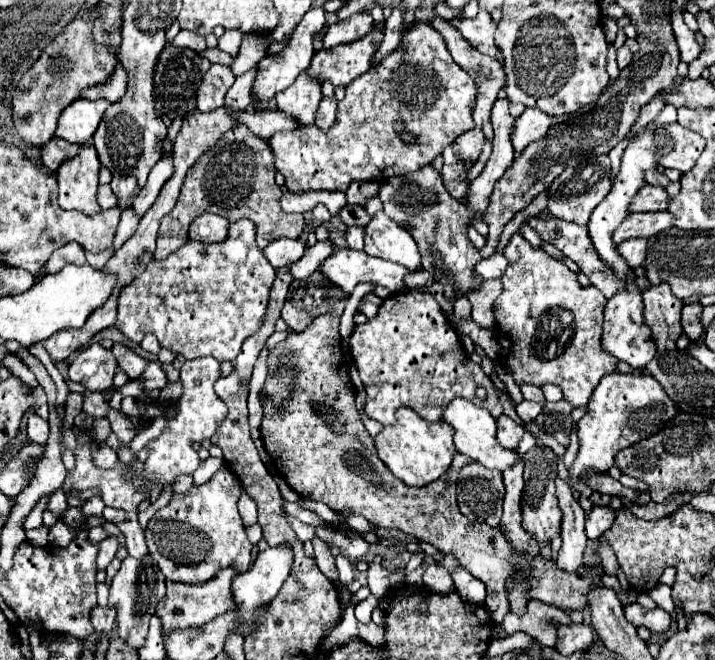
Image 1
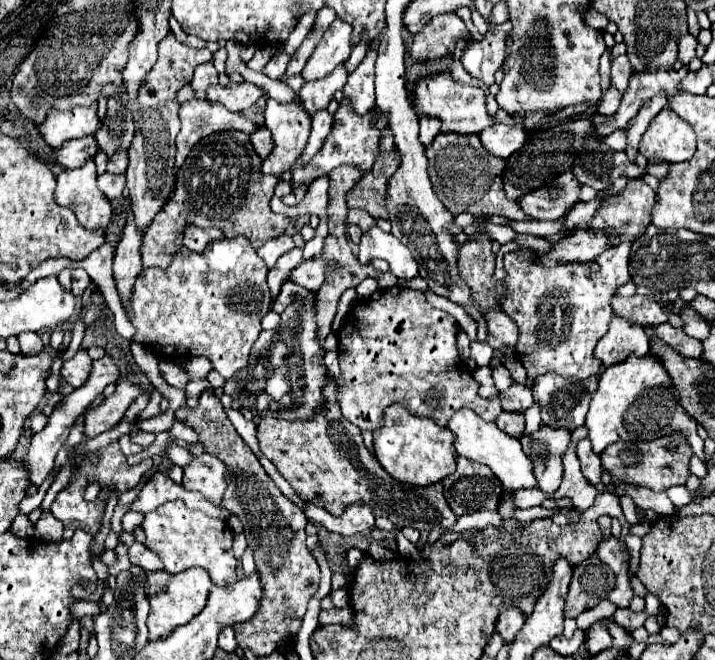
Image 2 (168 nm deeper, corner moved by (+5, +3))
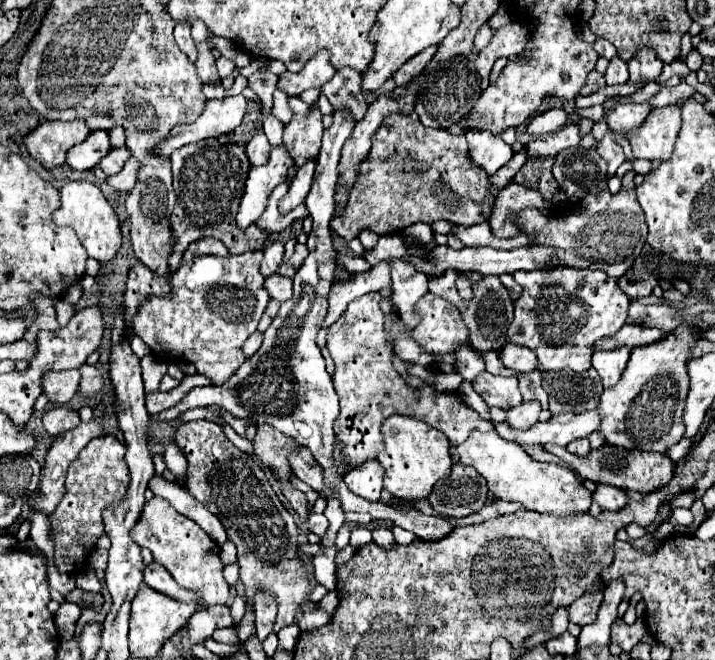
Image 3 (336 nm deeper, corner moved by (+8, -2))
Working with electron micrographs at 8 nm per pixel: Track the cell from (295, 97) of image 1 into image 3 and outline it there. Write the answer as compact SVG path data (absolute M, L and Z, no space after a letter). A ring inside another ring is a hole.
M272 147L270 161L262 167L252 167L246 179L244 195L240 201L240 209L236 213L238 229L246 229L248 225L256 223L256 219L264 213L268 205L268 197L272 195L274 187L288 179L288 169L294 165L292 157L288 155L286 147Z

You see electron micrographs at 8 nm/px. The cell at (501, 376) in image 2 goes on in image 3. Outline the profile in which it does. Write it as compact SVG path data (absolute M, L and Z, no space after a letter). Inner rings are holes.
M470 343L458 345L458 349L454 349L454 355L456 355L454 367L464 377L464 381L474 381L474 377L484 371L484 359L470 347Z

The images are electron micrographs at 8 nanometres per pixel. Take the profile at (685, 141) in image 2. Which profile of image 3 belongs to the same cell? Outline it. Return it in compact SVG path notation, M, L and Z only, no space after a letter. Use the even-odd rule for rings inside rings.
M676 105L654 109L646 121L628 133L632 153L636 159L668 161L680 129L680 109Z

